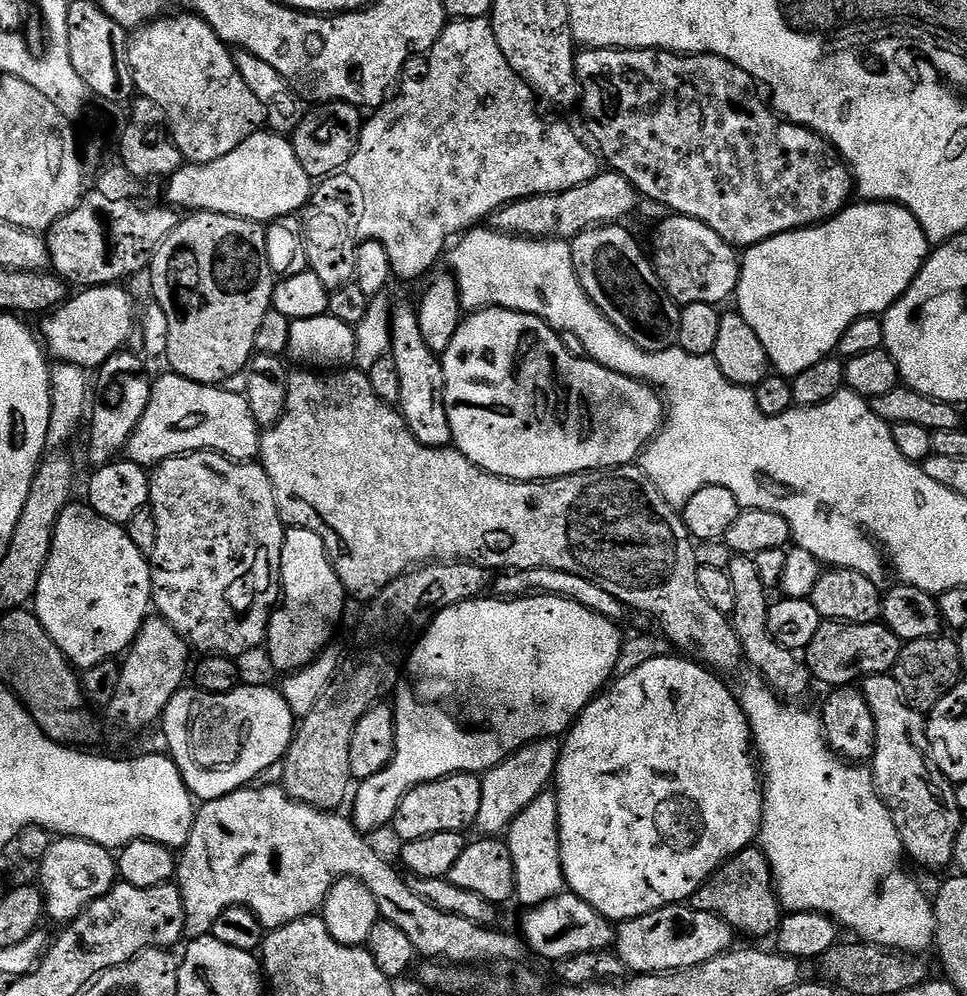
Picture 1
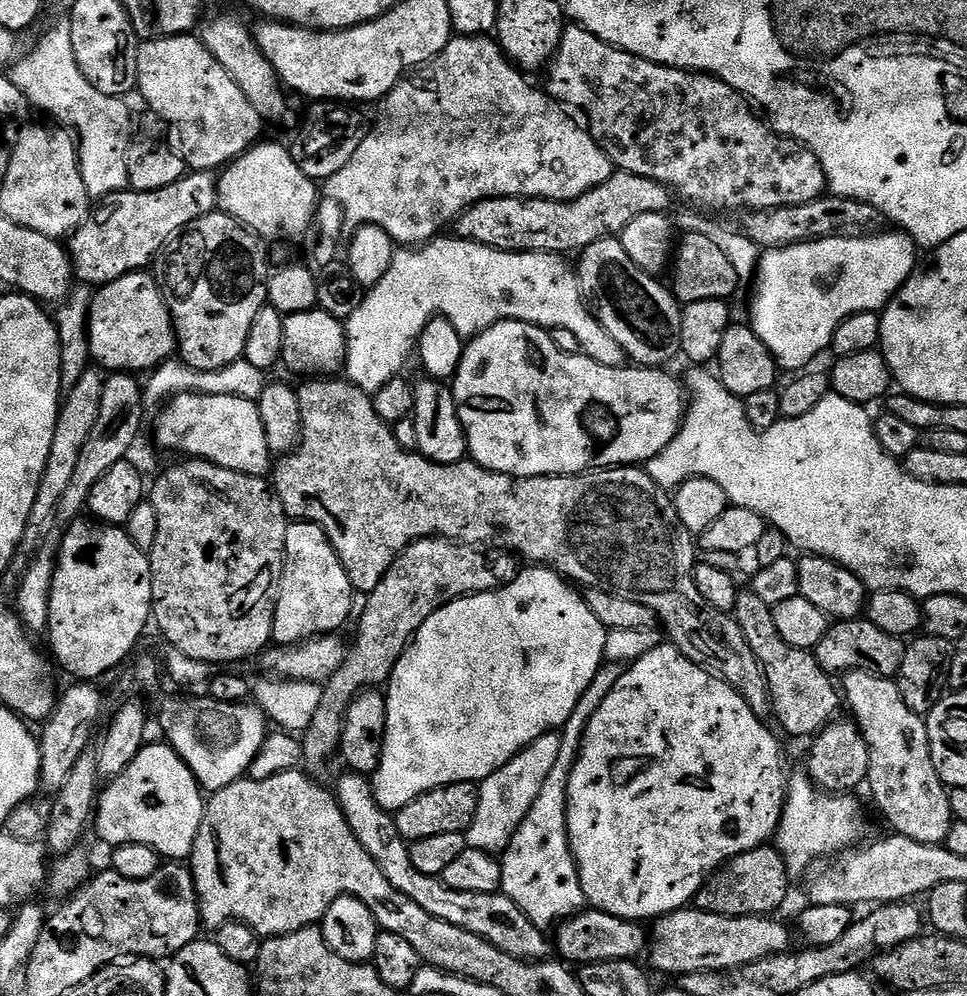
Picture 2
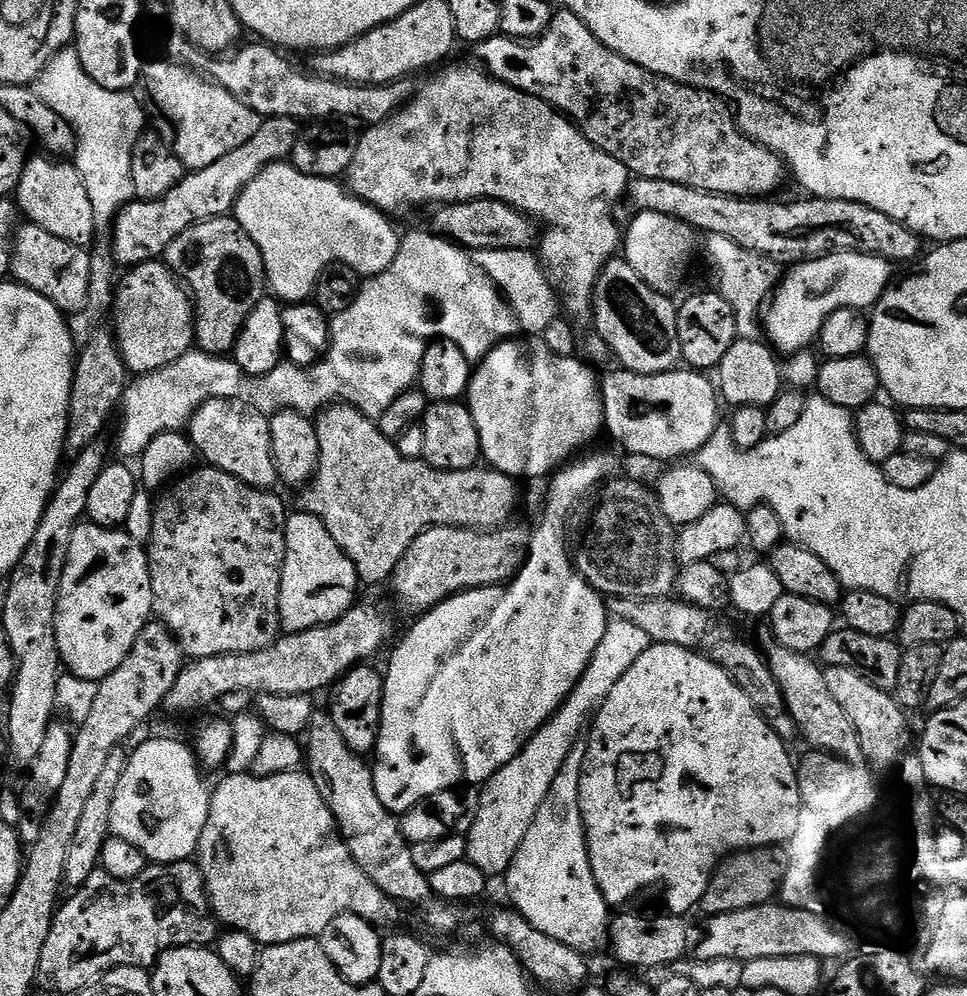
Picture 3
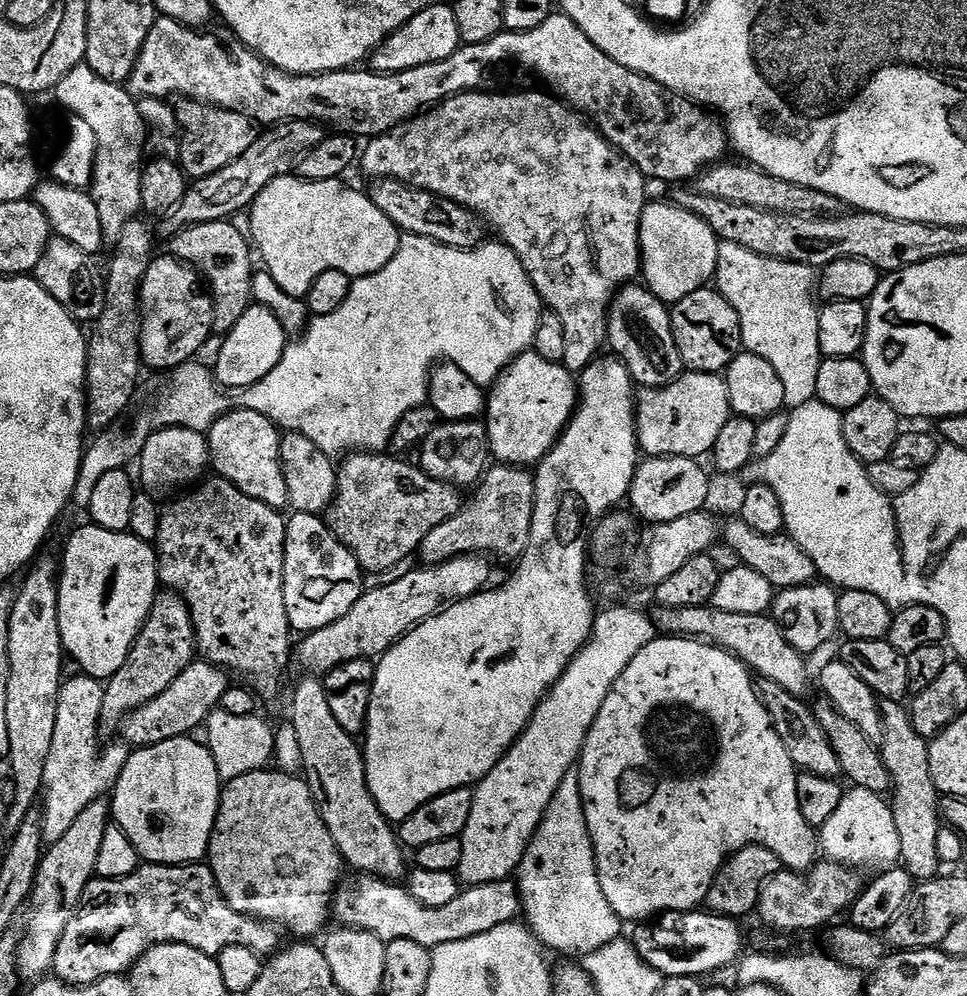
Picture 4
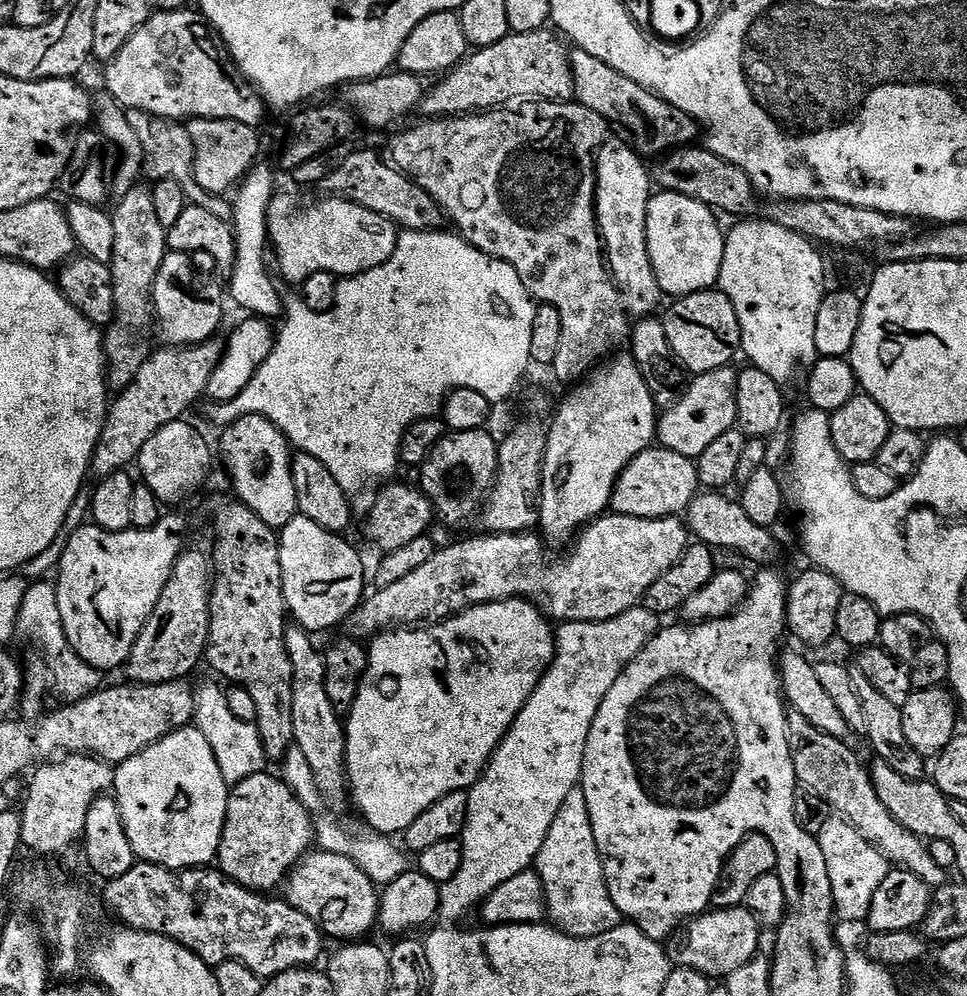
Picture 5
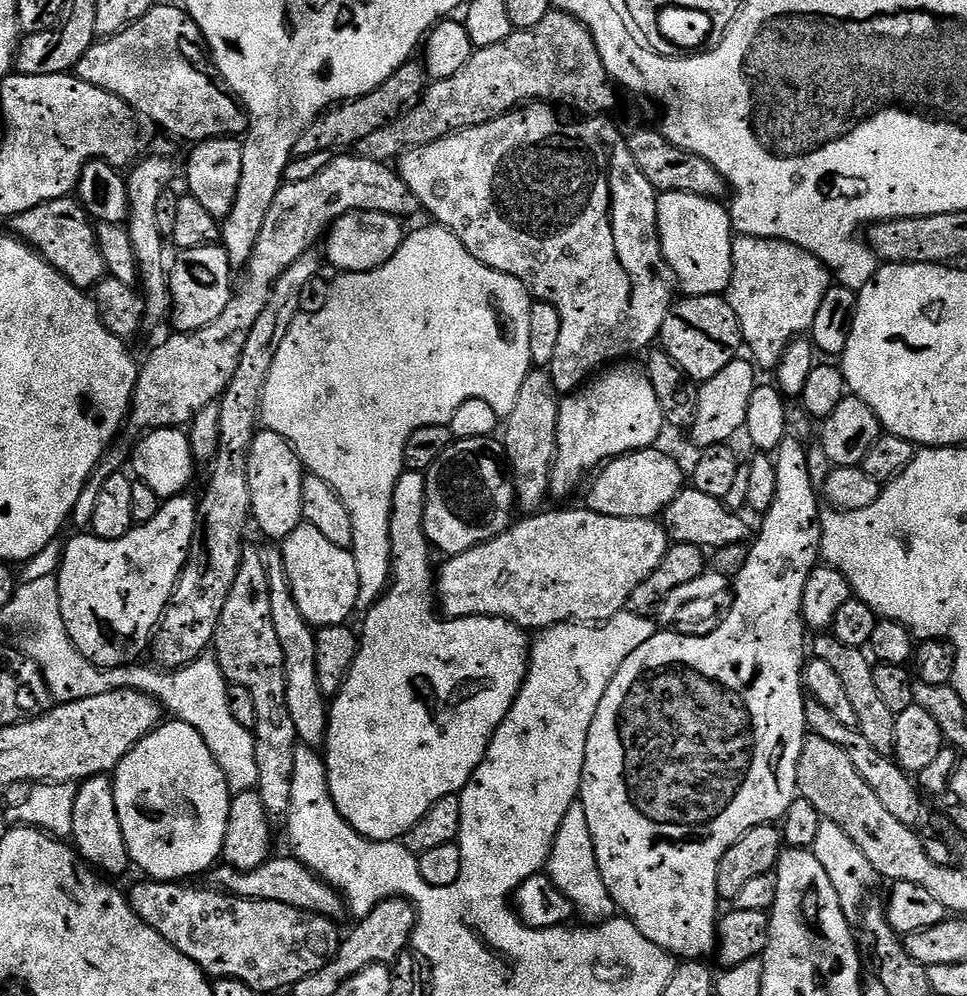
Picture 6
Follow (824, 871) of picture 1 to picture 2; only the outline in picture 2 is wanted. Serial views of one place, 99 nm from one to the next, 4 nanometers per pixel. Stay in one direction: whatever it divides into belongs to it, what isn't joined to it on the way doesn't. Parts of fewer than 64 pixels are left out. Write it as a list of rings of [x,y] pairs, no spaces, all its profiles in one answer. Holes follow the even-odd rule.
[[[804,774],[789,779],[788,796],[784,799],[784,813],[778,829],[778,847],[793,877],[803,877],[818,858],[835,857],[861,843],[864,812],[856,798],[852,794],[825,794]]]

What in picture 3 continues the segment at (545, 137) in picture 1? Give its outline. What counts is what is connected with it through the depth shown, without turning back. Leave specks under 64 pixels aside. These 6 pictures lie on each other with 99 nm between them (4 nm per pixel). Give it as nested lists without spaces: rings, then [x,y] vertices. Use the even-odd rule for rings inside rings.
[[[472,63],[473,65],[451,64],[444,66],[449,66],[449,68],[441,67],[439,71],[432,74],[437,74],[437,76],[430,77],[421,88],[419,85],[414,98],[409,100],[399,112],[394,113],[390,118],[386,118],[380,124],[371,125],[365,131],[368,133],[365,136],[361,135],[357,139],[354,162],[350,162],[346,173],[347,187],[352,195],[359,198],[359,200],[364,200],[370,206],[374,206],[389,218],[397,218],[396,216],[402,215],[407,208],[416,208],[419,204],[439,206],[442,204],[456,204],[460,200],[501,200],[511,208],[516,208],[519,212],[525,212],[543,227],[544,224],[548,227],[548,233],[545,236],[543,233],[542,239],[539,241],[538,256],[547,271],[548,280],[552,283],[552,287],[556,289],[557,297],[562,301],[563,311],[565,308],[569,312],[567,315],[573,321],[584,319],[587,321],[592,314],[592,292],[596,289],[600,272],[610,259],[608,256],[608,236],[604,236],[604,228],[600,228],[600,224],[604,224],[604,220],[600,220],[600,216],[604,216],[604,212],[608,212],[608,200],[600,200],[600,196],[592,196],[592,188],[608,188],[608,184],[612,184],[612,188],[627,189],[630,183],[628,169],[624,168],[622,162],[618,162],[610,154],[606,154],[602,149],[594,147],[581,134],[579,127],[573,121],[569,120],[564,113],[557,112],[545,100],[534,98],[520,88],[506,86],[502,82],[498,82],[475,63]]]

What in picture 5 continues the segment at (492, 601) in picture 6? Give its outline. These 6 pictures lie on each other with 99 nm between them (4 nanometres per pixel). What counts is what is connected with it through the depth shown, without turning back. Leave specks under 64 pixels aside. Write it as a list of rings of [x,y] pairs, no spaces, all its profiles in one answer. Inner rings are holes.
[[[605,514],[583,529],[567,549],[569,552],[561,560],[556,561],[548,557],[548,552],[544,549],[545,541],[532,532],[479,535],[473,540],[464,540],[461,544],[448,544],[445,548],[438,549],[429,560],[422,561],[405,576],[390,581],[373,596],[372,593],[365,595],[360,607],[346,621],[346,628],[352,631],[349,633],[356,638],[365,638],[364,636],[375,638],[381,632],[399,630],[405,626],[438,624],[451,616],[457,616],[467,608],[476,608],[480,604],[521,598],[531,600],[556,622],[609,620],[637,607],[643,601],[646,590],[650,590],[650,586],[654,586],[654,582],[658,582],[658,578],[662,578],[662,574],[666,574],[666,570],[670,570],[670,566],[674,566],[678,558],[682,558],[690,543],[687,523],[674,516],[651,520]]]

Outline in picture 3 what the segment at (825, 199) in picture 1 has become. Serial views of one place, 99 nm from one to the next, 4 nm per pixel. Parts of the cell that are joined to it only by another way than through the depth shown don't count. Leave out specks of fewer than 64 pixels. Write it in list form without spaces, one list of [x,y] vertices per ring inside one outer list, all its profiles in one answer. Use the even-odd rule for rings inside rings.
[[[567,10],[557,11],[555,15],[553,15],[548,29],[534,40],[515,40],[513,36],[497,34],[486,38],[486,42],[475,45],[474,52],[476,52],[477,58],[475,57],[475,59],[478,61],[479,67],[483,68],[488,75],[493,76],[495,80],[502,82],[506,86],[520,88],[523,92],[530,94],[534,98],[545,100],[545,102],[552,105],[557,112],[564,113],[569,120],[578,125],[581,134],[583,134],[594,147],[602,149],[606,154],[613,156],[618,162],[622,162],[622,166],[628,169],[633,177],[662,178],[666,182],[682,182],[682,186],[694,186],[698,190],[710,190],[714,194],[742,196],[745,198],[771,197],[773,193],[775,193],[772,191],[784,180],[784,172],[786,174],[786,164],[784,160],[778,153],[772,152],[771,149],[764,144],[758,143],[757,140],[751,140],[751,138],[742,131],[733,109],[729,107],[721,97],[717,96],[715,92],[707,92],[704,88],[691,88],[689,84],[680,84],[677,80],[659,76],[650,70],[646,70],[642,66],[638,66],[634,62],[630,62],[626,58],[622,58],[622,54],[618,54],[614,50],[607,48],[607,46],[593,34],[590,26],[586,26],[586,22],[582,22],[582,18],[578,18],[578,14]]]

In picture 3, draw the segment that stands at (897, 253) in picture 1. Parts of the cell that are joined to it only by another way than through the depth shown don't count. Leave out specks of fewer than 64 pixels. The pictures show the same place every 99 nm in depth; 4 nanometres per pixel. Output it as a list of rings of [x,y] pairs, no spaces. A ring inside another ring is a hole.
[[[832,252],[822,258],[791,265],[783,273],[766,308],[766,336],[768,332],[771,347],[787,354],[811,349],[819,341],[822,326],[834,310],[871,309],[893,283],[891,267],[893,265],[885,257],[871,256],[865,252]]]

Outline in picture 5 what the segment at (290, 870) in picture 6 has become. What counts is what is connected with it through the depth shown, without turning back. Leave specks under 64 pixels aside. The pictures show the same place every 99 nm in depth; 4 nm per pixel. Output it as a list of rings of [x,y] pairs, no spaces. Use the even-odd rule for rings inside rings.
[[[319,850],[309,851],[308,855],[303,856],[289,872],[287,880],[282,885],[282,896],[288,901],[291,908],[302,910],[302,914],[306,914],[306,918],[310,918],[310,922],[314,922],[314,926],[318,926],[325,937],[332,939],[333,936],[334,939],[340,940],[336,942],[359,941],[361,938],[367,937],[364,935],[371,928],[375,929],[378,924],[380,914],[378,885],[353,860],[342,854]]]

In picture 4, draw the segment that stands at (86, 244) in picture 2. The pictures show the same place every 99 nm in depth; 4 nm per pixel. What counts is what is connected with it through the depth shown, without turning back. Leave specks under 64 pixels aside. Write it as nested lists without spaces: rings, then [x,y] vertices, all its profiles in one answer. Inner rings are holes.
[[[287,120],[284,124],[273,124],[261,131],[254,144],[240,158],[234,158],[230,166],[222,166],[222,170],[202,177],[189,187],[176,209],[159,221],[161,234],[165,238],[171,238],[183,228],[195,224],[232,220],[239,212],[247,213],[258,194],[262,194],[262,190],[266,190],[274,178],[293,175],[301,158],[323,142],[325,135],[325,129],[321,125],[305,120]]]

